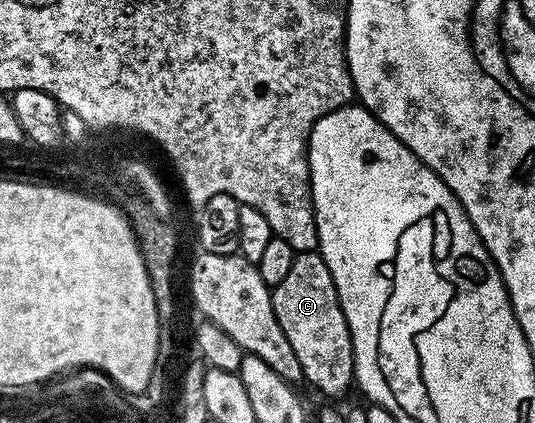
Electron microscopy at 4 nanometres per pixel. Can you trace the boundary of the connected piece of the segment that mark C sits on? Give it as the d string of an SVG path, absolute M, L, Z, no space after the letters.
M320 251L299 252L294 255L291 270L283 282L279 282L271 292L275 318L287 338L291 342L291 350L295 350L295 358L299 358L301 375L304 383L318 388L325 396L341 396L355 384L353 374L353 339L347 326L347 318L341 309L341 300L337 297L337 287L331 278L331 270L321 257Z

